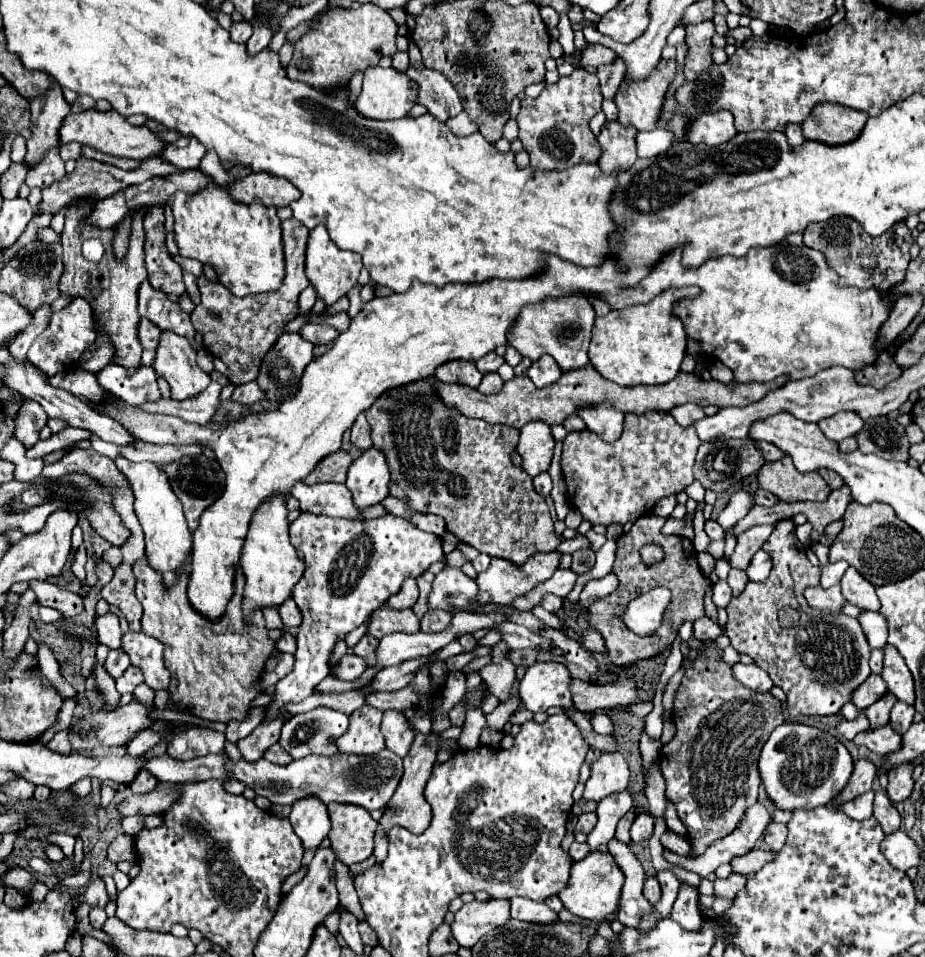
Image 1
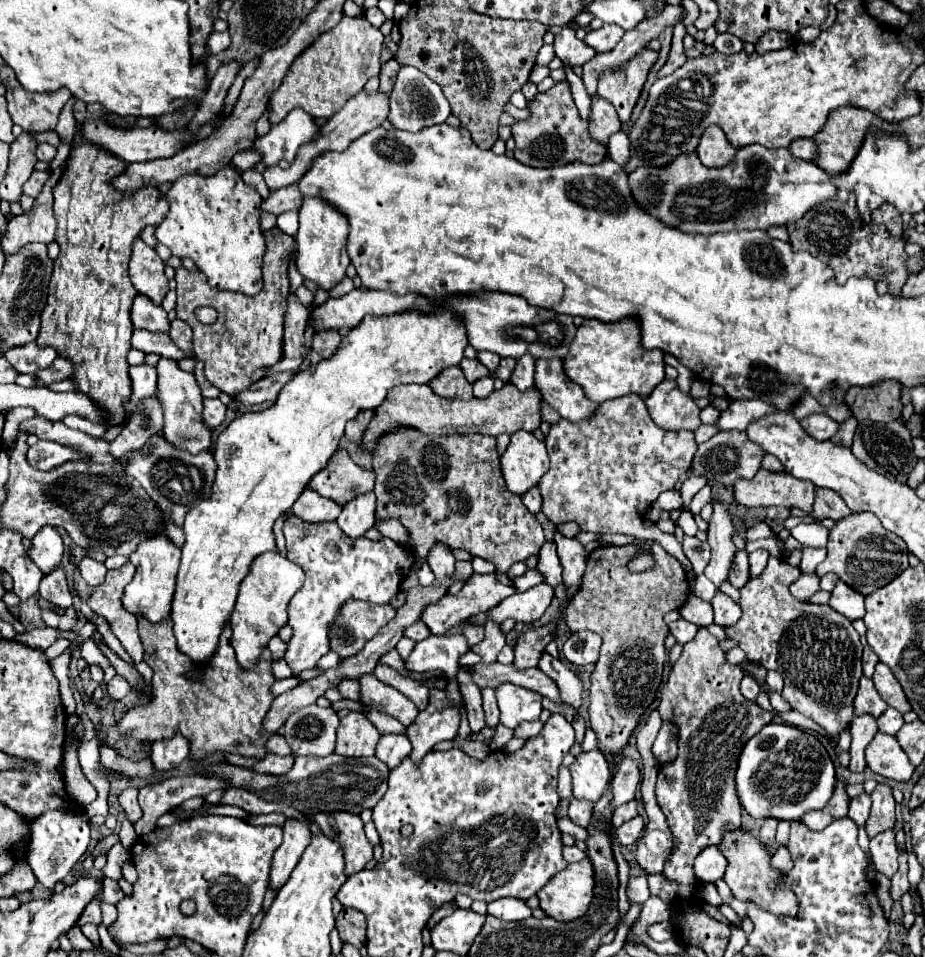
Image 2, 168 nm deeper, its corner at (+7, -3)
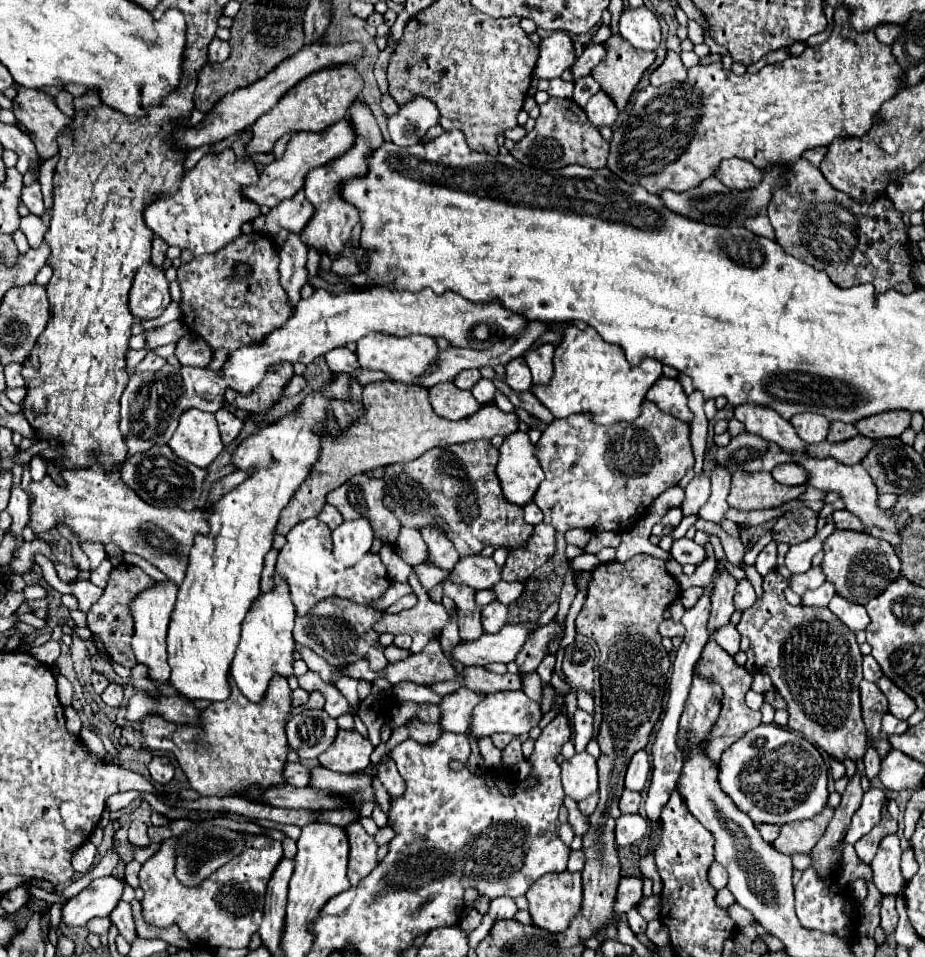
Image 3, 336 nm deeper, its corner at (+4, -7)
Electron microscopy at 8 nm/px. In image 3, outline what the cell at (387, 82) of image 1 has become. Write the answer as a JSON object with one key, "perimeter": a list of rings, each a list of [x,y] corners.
{"perimeter":[[[343,118],[341,122],[333,124],[329,130],[325,130],[323,134],[311,134],[311,132],[297,132],[291,136],[285,152],[281,158],[273,160],[271,164],[265,164],[261,174],[259,174],[259,182],[257,184],[251,184],[251,186],[245,186],[241,190],[243,198],[255,202],[257,206],[277,206],[281,200],[287,200],[287,198],[293,198],[301,188],[303,188],[303,182],[305,182],[305,174],[317,166],[323,166],[327,162],[331,162],[333,158],[341,156],[343,152],[347,152],[353,144],[353,138],[355,134],[351,134],[349,130],[349,122],[347,118]]]}

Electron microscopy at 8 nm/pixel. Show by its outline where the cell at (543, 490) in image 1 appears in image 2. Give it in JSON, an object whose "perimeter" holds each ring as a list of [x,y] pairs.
{"perimeter":[[[534,486],[532,490],[524,492],[524,494],[522,494],[522,502],[524,502],[524,506],[526,506],[532,514],[536,514],[536,512],[540,510],[540,506],[542,506],[542,496],[540,496],[540,490]]]}

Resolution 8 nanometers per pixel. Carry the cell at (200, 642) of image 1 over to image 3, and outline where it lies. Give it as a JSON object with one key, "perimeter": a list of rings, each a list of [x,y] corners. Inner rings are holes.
{"perimeter":[[[275,676],[271,680],[269,690],[267,690],[263,702],[259,702],[259,704],[249,702],[231,680],[231,696],[225,702],[209,704],[209,708],[201,712],[201,720],[203,720],[205,728],[187,726],[187,724],[185,726],[171,724],[171,722],[163,720],[161,716],[147,716],[143,722],[143,738],[149,748],[171,752],[177,758],[181,770],[185,772],[191,788],[195,792],[199,792],[201,796],[219,796],[219,798],[243,796],[243,798],[251,800],[251,796],[249,796],[251,786],[259,786],[261,790],[267,790],[271,786],[285,784],[283,768],[287,764],[287,752],[289,752],[287,738],[285,738],[285,722],[287,722],[289,712],[291,712],[291,688],[283,676]],[[197,738],[201,738],[205,742],[205,746],[197,746],[195,744]]]}

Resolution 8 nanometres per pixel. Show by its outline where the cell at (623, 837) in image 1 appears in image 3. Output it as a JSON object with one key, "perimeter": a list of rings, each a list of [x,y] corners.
{"perimeter":[[[623,790],[621,800],[619,800],[619,810],[623,814],[635,814],[639,810],[639,802],[641,802],[641,794],[639,792]]]}

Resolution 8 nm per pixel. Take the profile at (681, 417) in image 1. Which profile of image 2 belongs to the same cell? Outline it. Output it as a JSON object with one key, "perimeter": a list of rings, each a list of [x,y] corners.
{"perimeter":[[[664,380],[646,398],[652,420],[664,430],[690,430],[694,432],[702,422],[698,418],[700,408],[694,400],[680,392],[674,380]]]}

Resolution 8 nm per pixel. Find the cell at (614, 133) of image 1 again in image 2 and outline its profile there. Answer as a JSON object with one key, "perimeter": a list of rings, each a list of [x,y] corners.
{"perimeter":[[[596,96],[596,98],[592,100],[590,136],[592,136],[596,142],[608,146],[610,136],[616,134],[616,132],[620,132],[620,130],[622,130],[622,122],[620,122],[616,110],[614,110],[608,102],[604,102],[604,98]]]}

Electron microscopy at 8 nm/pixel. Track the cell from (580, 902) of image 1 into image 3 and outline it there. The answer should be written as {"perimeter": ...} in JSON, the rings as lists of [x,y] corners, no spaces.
{"perimeter":[[[559,872],[559,874],[545,874],[543,878],[535,880],[533,886],[525,894],[529,902],[529,914],[531,914],[531,924],[537,928],[543,928],[551,934],[563,932],[571,918],[579,912],[579,902],[583,898],[583,888],[581,888],[581,872]]]}

